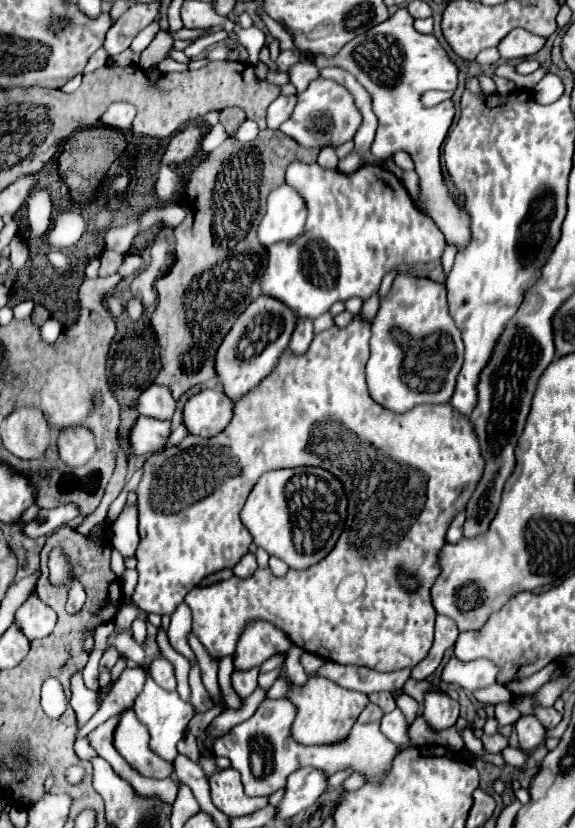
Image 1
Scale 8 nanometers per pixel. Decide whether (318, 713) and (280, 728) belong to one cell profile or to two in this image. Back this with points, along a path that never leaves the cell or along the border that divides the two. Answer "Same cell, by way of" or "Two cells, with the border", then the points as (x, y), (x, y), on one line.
Two cells, with the border (285, 697), (296, 707), (296, 717), (294, 718), (293, 726), (290, 728), (290, 736), (298, 744), (313, 746), (341, 742), (350, 735), (358, 718)

